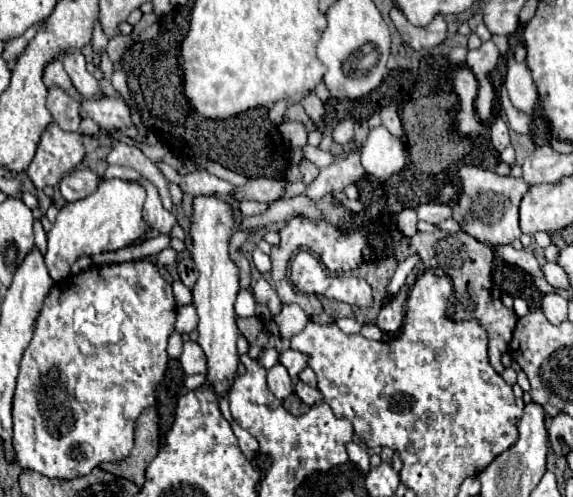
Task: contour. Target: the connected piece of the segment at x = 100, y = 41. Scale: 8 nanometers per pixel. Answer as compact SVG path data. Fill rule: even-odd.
M96 21L96 25L94 25L94 37L92 37L92 43L94 43L94 65L100 63L100 61L98 61L98 53L108 45L108 41L110 41L110 39L104 35L100 23Z

